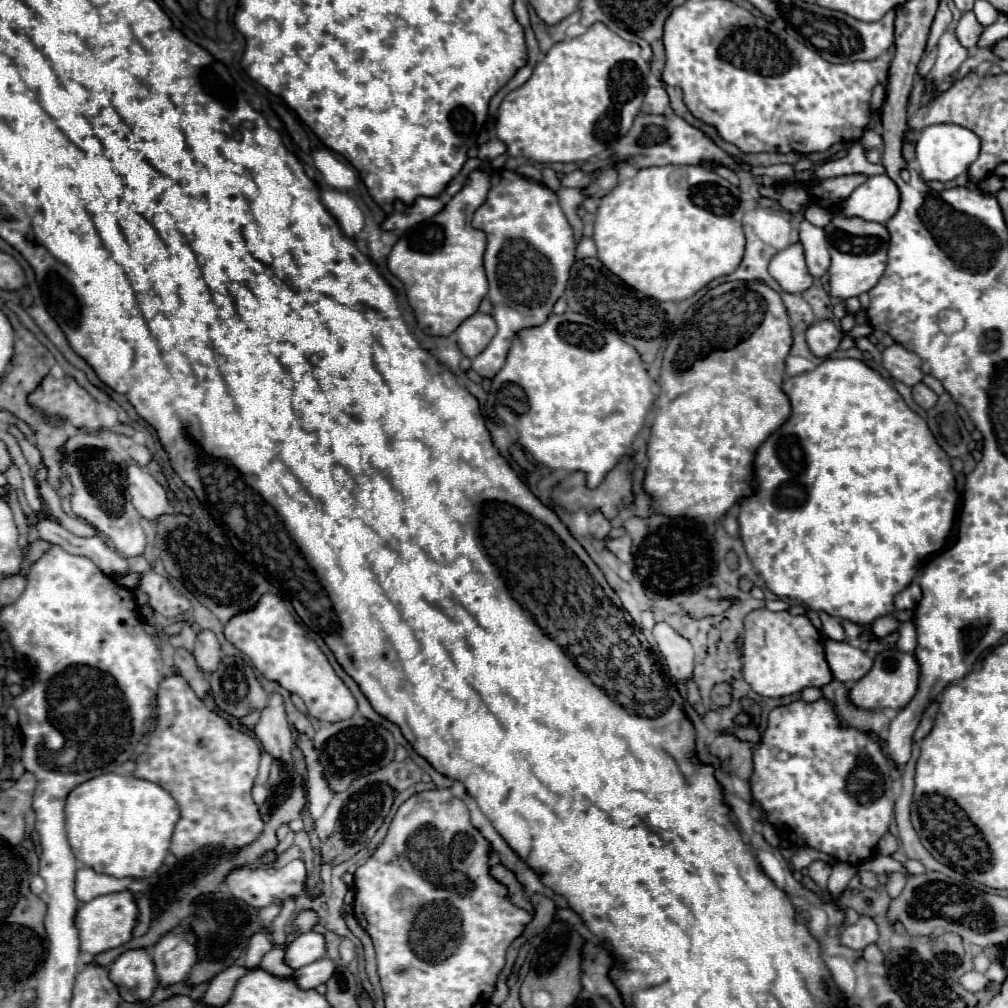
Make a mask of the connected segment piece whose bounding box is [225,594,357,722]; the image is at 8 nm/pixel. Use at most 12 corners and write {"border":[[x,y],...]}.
{"border":[[275,594],[225,624],[255,668],[309,716],[349,720],[357,700]]}

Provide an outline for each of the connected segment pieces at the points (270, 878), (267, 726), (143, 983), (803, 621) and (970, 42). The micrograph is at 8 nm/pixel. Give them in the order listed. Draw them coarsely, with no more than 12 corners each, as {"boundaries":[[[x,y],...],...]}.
{"boundaries":[[[293,860],[273,872],[243,866],[227,888],[255,908],[305,888],[307,868]],[[271,694],[253,736],[291,762],[293,732],[281,694]],[[127,950],[109,978],[121,998],[139,1002],[157,988],[147,950]],[[753,610],[743,676],[765,698],[833,680],[807,616]],[[965,12],[955,36],[965,48],[975,48],[983,26]]]}

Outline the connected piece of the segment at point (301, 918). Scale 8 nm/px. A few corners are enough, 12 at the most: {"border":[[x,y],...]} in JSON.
{"border":[[305,910],[295,920],[295,930],[309,932],[317,914]]}

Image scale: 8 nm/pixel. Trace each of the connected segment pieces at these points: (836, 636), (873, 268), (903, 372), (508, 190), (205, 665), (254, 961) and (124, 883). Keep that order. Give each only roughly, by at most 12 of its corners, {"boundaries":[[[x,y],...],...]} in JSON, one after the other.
{"boundaries":[[[821,612],[825,638],[845,640],[837,618]],[[833,214],[831,296],[869,292],[887,266],[887,226]],[[893,344],[883,366],[893,380],[915,386],[923,380],[921,358]],[[491,174],[471,224],[499,328],[473,358],[493,378],[513,338],[563,296],[575,238],[557,194]],[[211,630],[197,634],[193,656],[203,672],[221,662],[221,646]],[[267,934],[251,936],[245,966],[257,968],[273,948]],[[79,868],[75,892],[81,902],[105,892],[145,888],[139,880],[117,880]]]}

